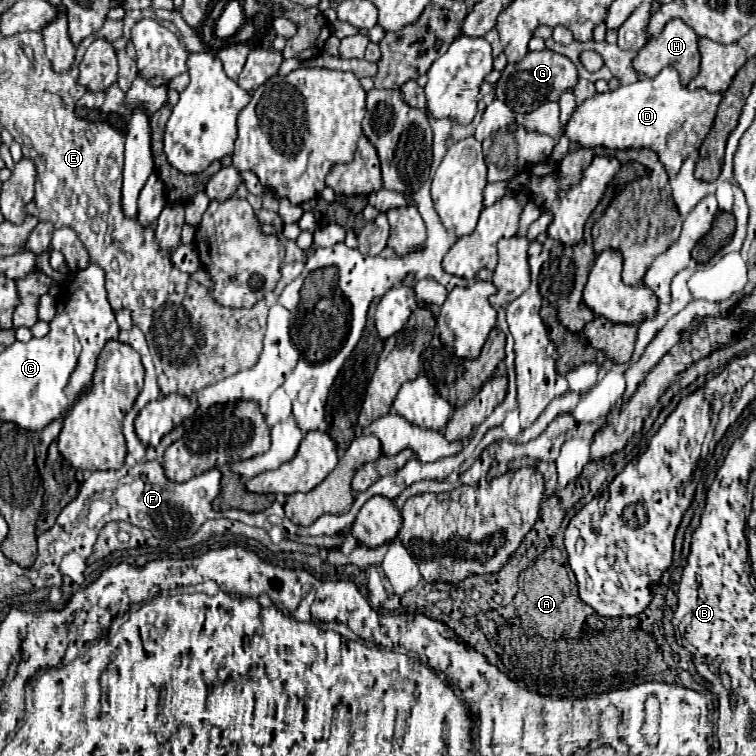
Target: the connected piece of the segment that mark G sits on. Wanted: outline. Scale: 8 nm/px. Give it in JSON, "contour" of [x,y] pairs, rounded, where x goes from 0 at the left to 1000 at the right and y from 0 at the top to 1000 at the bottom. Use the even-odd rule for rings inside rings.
{"contour":[[[728,65],[717,67],[698,67],[696,75],[685,83],[672,83],[656,110],[656,131],[667,134],[683,152],[693,152],[706,147],[722,134],[738,134],[741,123],[757,118],[765,107],[765,97],[759,83]]]}

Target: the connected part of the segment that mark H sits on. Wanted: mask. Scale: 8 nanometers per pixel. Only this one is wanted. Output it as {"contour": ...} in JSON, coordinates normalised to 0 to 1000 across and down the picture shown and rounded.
{"contour":[[[889,25],[881,30],[881,36],[862,52],[857,52],[857,57],[844,67],[844,73],[836,81],[841,97],[854,99],[854,102],[865,102],[870,99],[870,94],[876,94],[876,89],[892,89],[899,97],[899,107],[902,112],[910,112],[913,104],[923,97],[926,89],[926,67],[923,67],[923,46],[899,25]]]}

